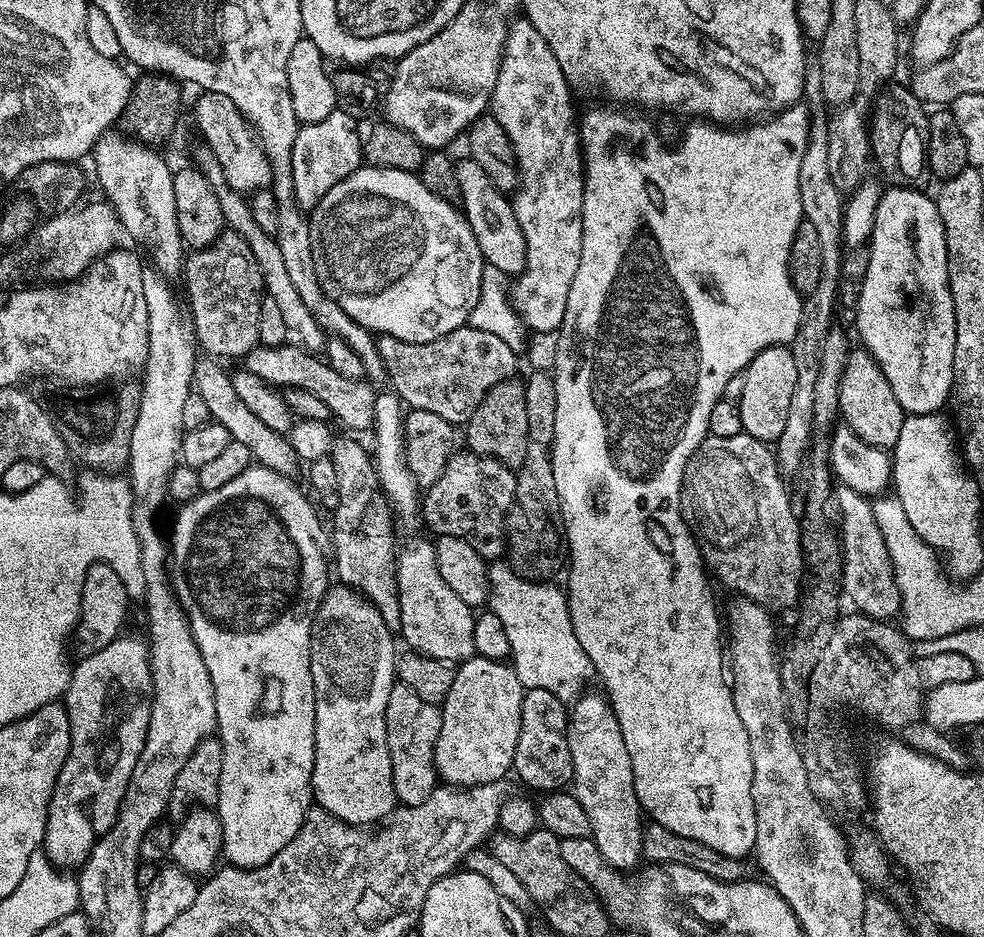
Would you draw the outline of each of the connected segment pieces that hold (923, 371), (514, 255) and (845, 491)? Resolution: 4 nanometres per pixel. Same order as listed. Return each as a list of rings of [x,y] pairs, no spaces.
[[[892,186],[881,195],[874,214],[872,237],[866,245],[870,266],[866,266],[862,294],[854,309],[856,328],[860,331],[859,343],[882,366],[882,374],[886,374],[886,382],[890,382],[890,390],[894,390],[894,398],[898,398],[905,413],[914,416],[941,411],[949,403],[956,337],[942,218],[936,209],[935,199],[920,190],[916,186]]]
[[[470,158],[461,159],[456,165],[458,170],[459,203],[468,220],[470,230],[474,230],[474,238],[478,238],[478,250],[482,250],[485,264],[502,270],[509,278],[520,275],[526,266],[526,238],[522,234],[522,226],[518,226],[518,218],[512,209],[512,201],[494,182],[478,162]]]
[[[846,487],[839,489],[840,493],[834,496],[840,507],[840,554],[838,573],[844,583],[842,592],[852,599],[857,613],[863,614],[872,620],[891,621],[892,615],[900,612],[900,591],[894,578],[894,570],[890,562],[890,554],[886,550],[886,542],[882,538],[882,530],[878,530],[878,522],[872,513],[872,500],[867,496]]]

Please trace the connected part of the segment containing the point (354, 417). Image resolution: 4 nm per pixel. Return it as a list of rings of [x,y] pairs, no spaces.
[[[285,342],[276,346],[260,344],[248,351],[248,355],[243,357],[242,364],[250,374],[258,374],[258,378],[281,390],[310,390],[310,394],[322,398],[322,402],[330,406],[337,421],[340,419],[346,427],[353,428],[348,429],[353,433],[367,433],[373,425],[377,389],[369,384],[367,379],[345,378],[342,374],[337,374],[319,355],[307,352],[295,343]]]

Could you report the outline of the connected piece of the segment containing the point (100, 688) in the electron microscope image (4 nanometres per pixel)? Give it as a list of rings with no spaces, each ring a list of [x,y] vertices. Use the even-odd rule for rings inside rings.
[[[121,634],[97,653],[77,659],[70,686],[64,691],[62,703],[70,722],[70,750],[66,754],[66,762],[62,762],[62,770],[58,770],[58,782],[50,798],[42,845],[50,862],[61,870],[79,869],[102,834],[106,834],[106,830],[114,826],[122,798],[126,794],[126,786],[130,782],[130,774],[134,774],[134,763],[130,758],[135,757],[138,751],[138,733],[147,725],[152,709],[149,645],[141,637],[140,640],[136,636]]]

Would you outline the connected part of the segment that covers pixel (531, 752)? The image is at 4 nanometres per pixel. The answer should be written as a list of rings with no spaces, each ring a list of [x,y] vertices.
[[[529,688],[522,702],[522,718],[518,746],[514,754],[514,776],[528,788],[537,788],[540,794],[564,790],[572,782],[572,759],[568,745],[568,713],[565,701],[550,690]]]

